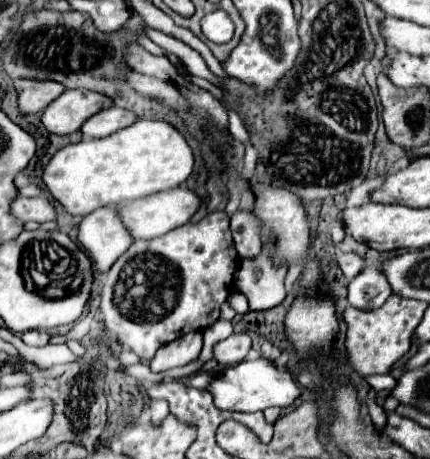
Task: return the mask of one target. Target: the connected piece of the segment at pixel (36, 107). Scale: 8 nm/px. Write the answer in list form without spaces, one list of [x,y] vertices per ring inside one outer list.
[[[16,79],[18,91],[18,107],[22,113],[40,113],[44,111],[56,97],[60,97],[66,87],[56,81],[38,81],[38,79]]]

